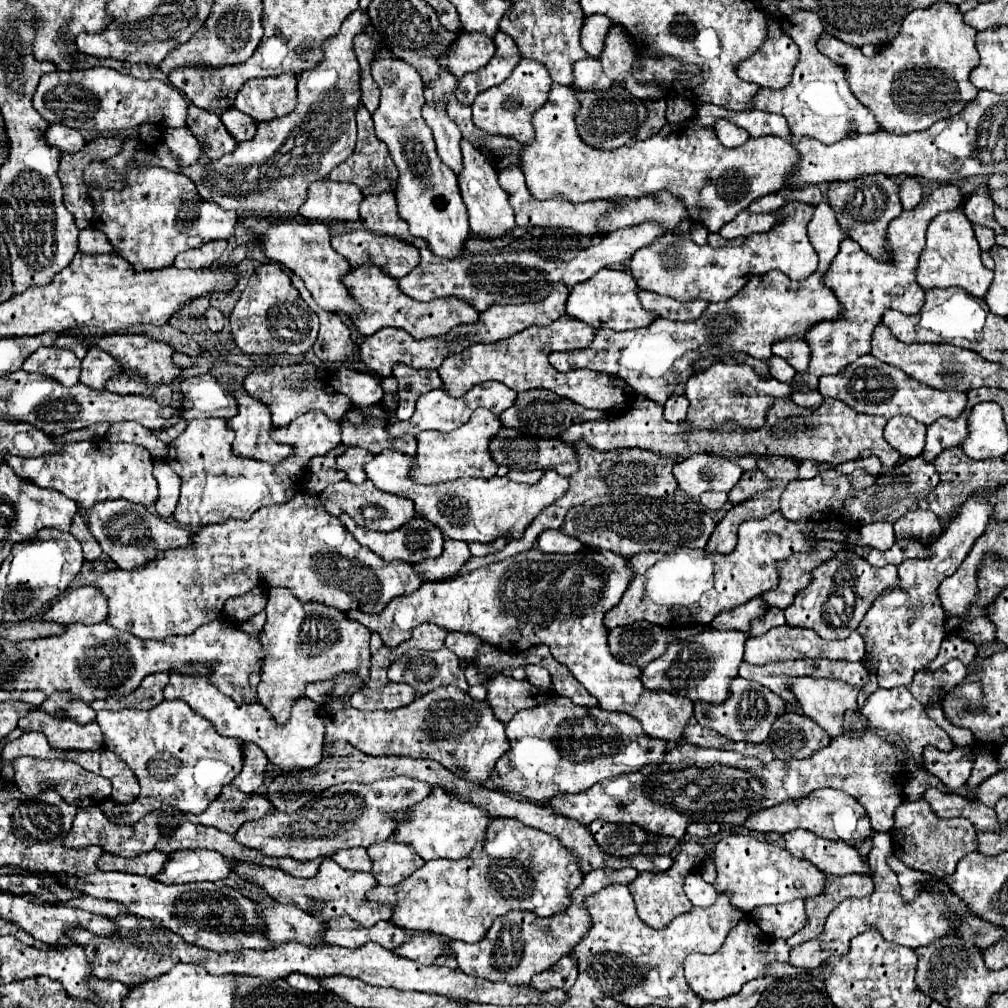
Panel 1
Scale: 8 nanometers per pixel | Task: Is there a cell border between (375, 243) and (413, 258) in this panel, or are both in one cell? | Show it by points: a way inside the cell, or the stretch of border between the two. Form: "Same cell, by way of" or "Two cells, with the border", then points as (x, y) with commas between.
Same cell, by way of (385, 241)

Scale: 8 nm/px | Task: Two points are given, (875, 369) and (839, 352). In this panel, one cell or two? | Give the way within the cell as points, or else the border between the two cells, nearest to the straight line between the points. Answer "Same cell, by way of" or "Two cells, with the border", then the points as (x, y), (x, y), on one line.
Two cells, with the border (818, 390), (821, 376), (835, 375), (841, 372), (843, 368), (849, 366), (849, 364), (855, 362), (857, 358), (871, 353)

